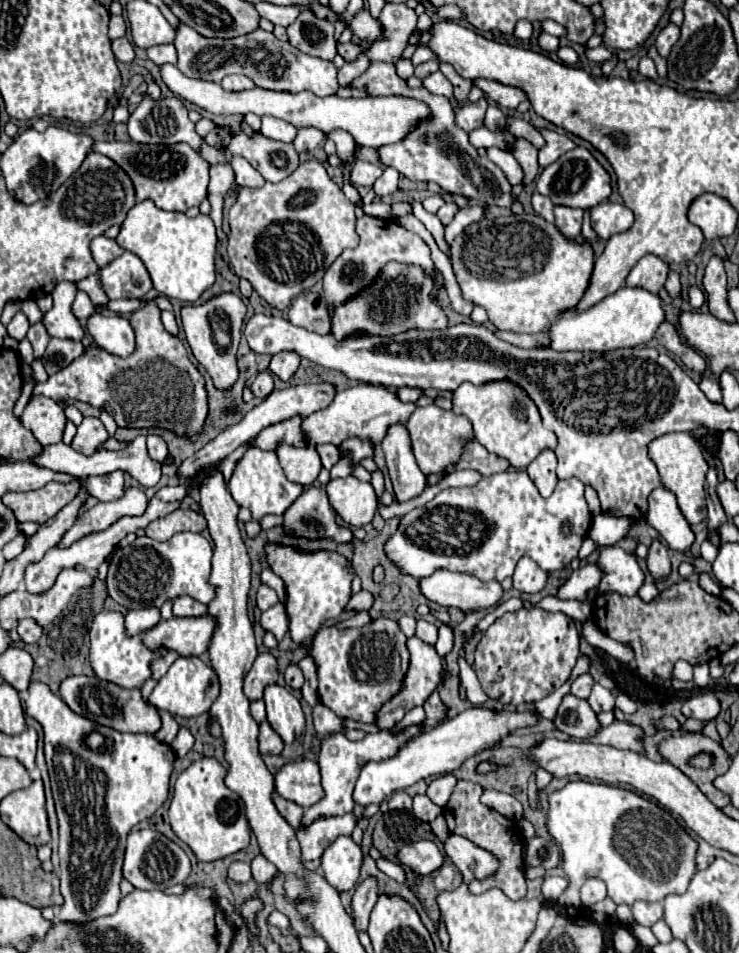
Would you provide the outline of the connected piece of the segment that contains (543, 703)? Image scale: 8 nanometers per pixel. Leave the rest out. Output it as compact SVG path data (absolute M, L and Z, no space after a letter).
M570 679L564 687L560 687L558 691L554 691L548 699L544 697L544 699L540 699L540 701L532 703L532 705L524 703L524 705L520 705L518 709L520 709L520 711L532 711L530 707L536 707L536 709L534 709L534 713L540 713L540 717L544 717L544 719L552 721L552 719L554 719L554 715L556 715L558 705L560 705L560 701L562 701L562 697L564 697L564 695L568 693L568 689L570 689L570 683L572 683L572 679Z

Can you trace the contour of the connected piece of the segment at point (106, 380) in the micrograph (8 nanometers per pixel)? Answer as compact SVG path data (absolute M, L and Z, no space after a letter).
M146 299L142 307L132 313L130 325L136 335L136 349L126 359L112 355L100 347L86 347L84 353L76 361L72 361L66 369L62 369L56 375L50 375L46 383L38 383L34 389L34 395L46 395L54 401L60 401L60 399L86 401L98 409L106 409L114 417L118 427L164 427L164 429L172 429L178 435L196 439L208 417L204 377L190 363L180 339L176 339L164 329L160 313L162 311L154 303L154 299Z

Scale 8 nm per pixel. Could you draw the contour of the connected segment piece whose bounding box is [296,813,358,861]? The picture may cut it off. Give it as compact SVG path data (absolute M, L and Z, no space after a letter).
M346 813L340 817L328 817L314 821L308 829L298 829L300 847L304 853L304 861L320 859L324 849L336 841L340 835L350 835L358 823L358 817L354 813Z

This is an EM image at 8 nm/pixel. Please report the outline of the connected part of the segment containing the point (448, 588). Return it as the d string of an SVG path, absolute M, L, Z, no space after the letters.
M446 569L420 581L420 589L430 601L462 611L486 611L504 597L504 589L498 581L480 581L464 573L448 573Z

